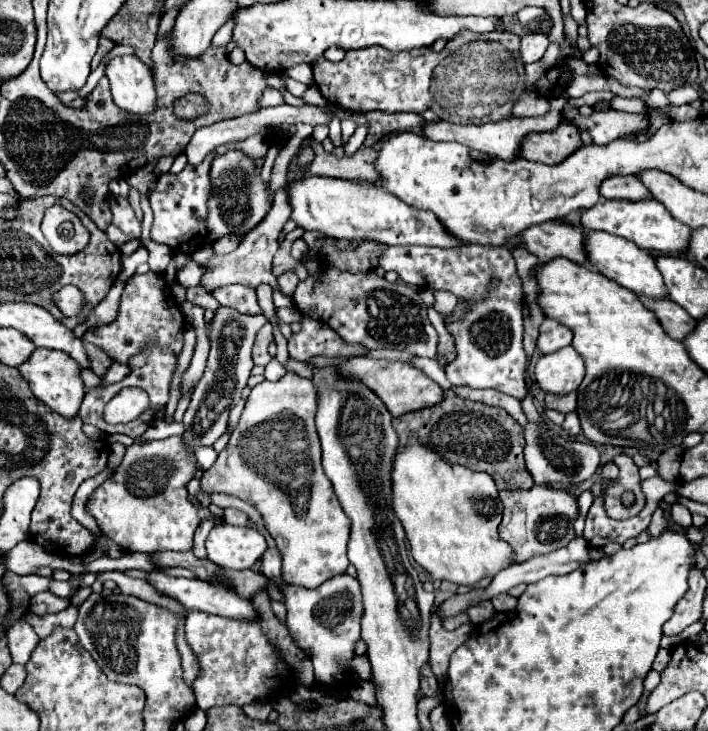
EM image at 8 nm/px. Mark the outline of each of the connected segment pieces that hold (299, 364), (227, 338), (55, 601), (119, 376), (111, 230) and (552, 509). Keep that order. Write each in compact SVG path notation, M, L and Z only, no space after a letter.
M290 359L286 369L292 369L292 371L296 371L298 375L310 379L310 377L312 377L312 371L314 371L314 365L308 363L308 361L294 361L294 359Z
M220 307L216 311L212 333L210 333L208 365L200 383L196 385L192 401L182 419L184 423L182 441L184 441L184 449L190 455L196 451L196 447L214 445L214 441L226 431L228 413L240 401L240 393L246 387L246 381L254 367L250 357L254 337L266 321L268 319L264 315L240 315L238 311L232 311L228 307Z
M45 591L32 597L30 611L37 615L57 613L70 605L71 598L59 598L50 591Z
M114 361L106 369L106 373L100 377L100 387L108 387L108 385L112 385L116 381L122 381L126 375L128 375L128 365L120 365L120 363Z
M112 224L110 226L108 226L105 233L107 234L110 241L112 241L115 245L118 245L118 246L120 246L120 245L126 243L126 241L130 241L132 239L139 239L141 245L143 245L141 237L135 238L135 237L130 237L129 235L124 235L124 233L122 233L122 231L120 231L120 229L118 229L118 227L116 227Z
M548 483L534 485L530 489L514 489L514 491L498 491L500 501L504 505L500 537L510 543L516 553L516 563L528 561L536 555L548 555L574 539L572 523L578 519L578 499L566 489L554 489Z

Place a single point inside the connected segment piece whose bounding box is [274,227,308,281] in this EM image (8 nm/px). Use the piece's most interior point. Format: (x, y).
(282, 261)

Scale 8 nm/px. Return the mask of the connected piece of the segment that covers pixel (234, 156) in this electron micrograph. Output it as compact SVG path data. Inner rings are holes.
M228 151L226 155L220 155L212 163L212 199L208 201L208 239L216 241L230 233L246 235L270 209L270 201L266 195L268 185L262 183L260 175L254 175L252 161L248 157L240 155L240 151Z

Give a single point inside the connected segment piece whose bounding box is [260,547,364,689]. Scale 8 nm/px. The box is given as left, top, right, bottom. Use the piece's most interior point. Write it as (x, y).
(325, 621)

